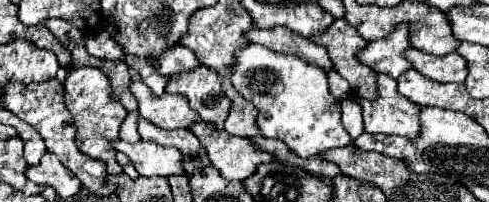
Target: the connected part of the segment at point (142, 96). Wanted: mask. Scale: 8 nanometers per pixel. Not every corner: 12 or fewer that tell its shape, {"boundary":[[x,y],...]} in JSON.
{"boundary":[[130,82],[140,116],[164,128],[188,128],[200,120],[184,96],[154,96]]}

